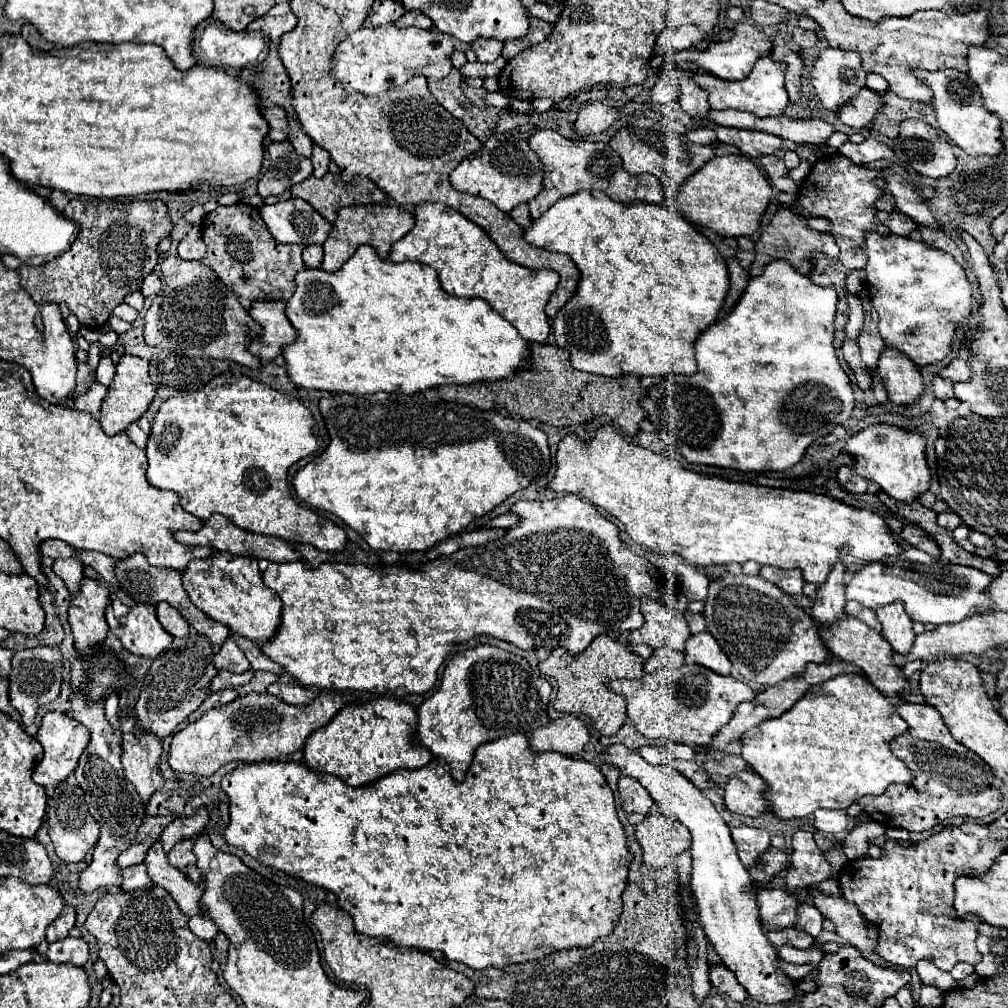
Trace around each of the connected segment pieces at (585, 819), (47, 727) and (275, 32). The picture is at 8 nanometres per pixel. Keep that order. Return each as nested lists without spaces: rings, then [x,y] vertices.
[[[516,732],[516,734],[510,734],[506,738],[498,738],[498,740],[492,740],[492,742],[486,742],[482,746],[478,746],[476,754],[474,754],[474,760],[470,764],[470,770],[466,774],[466,780],[458,782],[452,778],[450,774],[450,766],[442,760],[442,758],[432,758],[432,762],[428,766],[422,766],[422,768],[416,768],[416,770],[394,770],[392,774],[388,776],[382,776],[378,778],[376,782],[370,782],[366,786],[348,786],[346,782],[342,782],[340,778],[332,776],[332,774],[324,774],[324,772],[316,772],[312,768],[308,768],[306,764],[300,764],[300,762],[256,762],[256,764],[242,764],[238,768],[234,768],[232,772],[224,774],[222,778],[222,792],[228,796],[228,802],[230,802],[230,824],[224,832],[224,840],[230,844],[230,846],[236,846],[236,848],[242,848],[244,852],[248,852],[252,858],[256,858],[258,862],[266,864],[266,866],[272,866],[276,870],[282,870],[286,872],[288,876],[294,876],[294,878],[300,878],[312,886],[318,886],[318,888],[324,888],[332,894],[336,894],[338,898],[338,904],[342,910],[346,910],[352,920],[354,920],[354,926],[358,928],[358,932],[366,934],[366,936],[380,936],[380,938],[390,938],[394,944],[398,946],[410,946],[410,948],[418,948],[418,950],[440,950],[448,960],[456,960],[456,962],[464,962],[468,964],[470,968],[474,970],[482,970],[482,968],[504,968],[508,964],[518,964],[518,962],[528,962],[528,960],[536,960],[536,958],[542,958],[546,954],[552,954],[554,950],[560,950],[560,948],[586,948],[590,946],[596,938],[600,936],[606,936],[612,932],[614,928],[614,922],[618,920],[618,914],[620,914],[620,908],[622,908],[622,890],[626,886],[626,876],[628,876],[628,868],[630,868],[630,862],[632,862],[632,854],[628,852],[628,844],[626,844],[626,834],[624,834],[624,828],[620,828],[620,820],[616,816],[616,806],[614,806],[614,794],[612,790],[608,788],[608,784],[604,782],[604,774],[600,772],[600,768],[592,762],[586,762],[586,760],[574,760],[574,758],[568,758],[560,752],[540,752],[540,754],[534,754],[530,750],[530,742],[528,742],[528,736],[522,734],[522,732]]]
[[[46,712],[42,718],[42,724],[38,728],[36,740],[44,748],[44,758],[34,768],[32,780],[40,786],[50,786],[50,784],[58,784],[58,782],[66,780],[76,770],[76,762],[78,762],[82,750],[86,748],[90,734],[82,724],[78,724],[74,718],[66,716],[64,712]]]
[[[282,2],[282,4],[276,4],[262,18],[256,18],[254,22],[250,22],[246,32],[258,32],[264,38],[276,42],[282,34],[290,32],[294,26],[296,26],[296,16],[292,14],[288,2]]]

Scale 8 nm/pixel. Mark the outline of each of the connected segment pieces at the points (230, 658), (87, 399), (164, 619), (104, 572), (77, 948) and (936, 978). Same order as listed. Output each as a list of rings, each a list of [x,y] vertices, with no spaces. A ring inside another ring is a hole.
[[[226,640],[226,644],[220,648],[220,652],[216,652],[214,656],[212,656],[212,664],[216,666],[216,670],[232,670],[232,672],[236,672],[236,674],[244,674],[250,666],[248,666],[248,662],[246,662],[246,656],[242,656],[242,650],[234,644],[234,642],[230,642],[230,640]]]
[[[94,380],[94,384],[88,388],[88,392],[84,392],[82,396],[78,396],[74,400],[74,408],[80,410],[80,412],[96,414],[100,410],[100,404],[102,404],[106,394],[108,394],[108,388],[102,386],[98,380]]]
[[[168,602],[156,604],[156,616],[168,634],[172,634],[176,638],[188,636],[188,630],[190,630],[188,622],[178,614],[178,610],[172,610],[172,606]]]
[[[76,550],[76,558],[86,564],[86,566],[92,566],[100,578],[114,586],[114,566],[112,566],[112,556],[106,556],[106,554],[100,554],[100,552],[86,552],[86,550]]]
[[[62,938],[48,946],[50,962],[66,962],[74,966],[84,966],[88,960],[88,944],[82,938]]]
[[[926,960],[920,962],[920,980],[922,980],[922,984],[936,986],[942,992],[948,992],[948,990],[958,988],[958,982],[950,976],[950,972],[944,972],[940,968],[934,968],[934,964],[930,964]]]

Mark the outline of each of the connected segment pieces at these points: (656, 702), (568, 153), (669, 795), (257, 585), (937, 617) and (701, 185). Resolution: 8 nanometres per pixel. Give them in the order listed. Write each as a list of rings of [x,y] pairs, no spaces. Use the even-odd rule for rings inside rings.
[[[684,664],[676,672],[656,670],[638,680],[612,680],[610,690],[626,698],[628,718],[648,738],[668,738],[686,744],[710,744],[712,734],[728,724],[740,702],[752,702],[756,690],[734,676],[714,674],[698,664]],[[684,676],[690,676],[688,680]]]
[[[536,130],[528,138],[528,142],[530,142],[530,148],[538,154],[542,162],[542,172],[544,172],[542,190],[538,192],[536,198],[528,202],[532,218],[542,216],[542,212],[548,210],[556,200],[580,190],[602,190],[618,202],[632,202],[632,200],[642,200],[650,204],[664,202],[664,190],[658,178],[654,178],[652,174],[630,176],[622,166],[622,158],[610,148],[610,144],[572,140],[554,130]]]
[[[610,746],[602,754],[608,764],[626,770],[628,776],[636,778],[652,796],[654,804],[666,814],[678,818],[692,834],[692,880],[690,888],[698,908],[698,922],[706,930],[706,938],[722,962],[736,974],[738,982],[746,992],[764,1004],[782,1004],[794,1000],[794,982],[782,972],[776,950],[764,938],[764,930],[758,920],[756,896],[752,892],[752,880],[748,870],[738,858],[738,850],[732,842],[730,828],[724,818],[716,812],[714,804],[682,774],[670,766],[652,766],[636,752],[626,746]]]
[[[214,552],[208,558],[190,562],[182,574],[182,582],[194,606],[216,622],[228,626],[232,632],[258,642],[274,636],[280,622],[282,602],[274,590],[264,586],[256,558]]]
[[[906,546],[900,554],[890,556],[890,564],[878,560],[866,564],[862,570],[854,572],[850,582],[844,586],[846,600],[860,602],[866,608],[876,608],[882,604],[890,604],[894,600],[902,600],[906,612],[916,622],[930,624],[950,624],[964,620],[970,614],[984,614],[990,608],[986,602],[986,582],[990,582],[990,574],[970,568],[958,566],[942,560],[930,558],[926,552]]]
[[[728,154],[714,156],[706,166],[702,166],[698,176],[690,178],[690,182],[680,190],[670,190],[668,196],[672,198],[674,208],[684,212],[684,216],[694,224],[706,226],[722,236],[752,236],[770,204],[772,186],[750,158]]]

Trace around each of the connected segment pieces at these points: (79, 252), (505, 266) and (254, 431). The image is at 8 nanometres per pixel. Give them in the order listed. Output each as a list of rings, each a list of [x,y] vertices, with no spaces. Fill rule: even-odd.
[[[72,198],[62,214],[80,224],[80,234],[70,250],[46,266],[22,264],[16,272],[20,274],[22,288],[34,302],[66,304],[82,326],[98,330],[108,322],[112,310],[124,302],[124,296],[140,290],[142,280],[154,272],[158,264],[156,246],[172,230],[170,214],[162,200],[112,204],[100,198]]]
[[[420,204],[414,210],[414,228],[394,242],[390,258],[416,260],[438,272],[440,286],[458,298],[482,298],[486,300],[502,318],[506,318],[524,340],[544,344],[550,334],[550,322],[544,312],[560,276],[552,270],[530,270],[518,266],[500,252],[492,238],[474,222],[458,214],[456,210],[442,204]]]
[[[224,372],[218,378],[212,378],[204,388],[190,394],[172,396],[160,406],[146,444],[146,478],[160,490],[178,492],[184,510],[196,514],[200,520],[206,520],[218,512],[250,532],[278,536],[294,544],[310,544],[318,550],[342,552],[346,548],[346,532],[330,518],[326,530],[326,522],[314,510],[300,506],[290,496],[290,488],[286,484],[288,468],[296,460],[312,454],[316,448],[318,438],[314,418],[300,400],[294,396],[284,396],[278,390],[272,390],[270,386],[254,382],[242,374]]]

